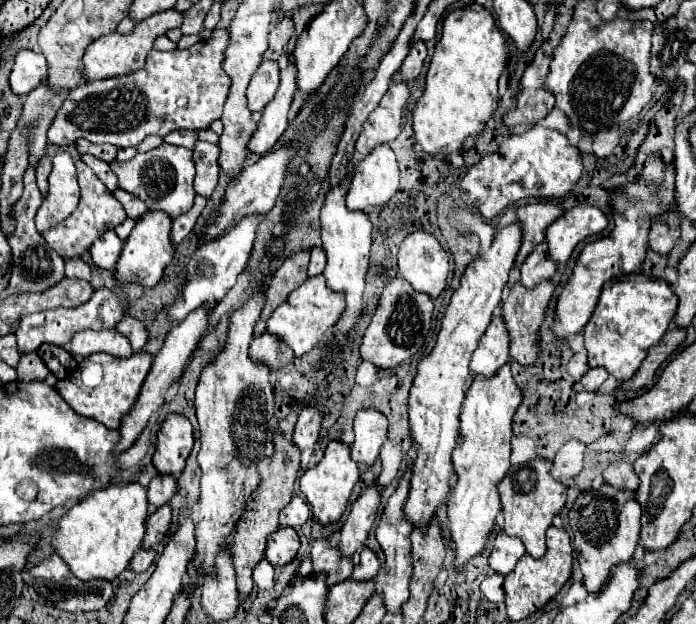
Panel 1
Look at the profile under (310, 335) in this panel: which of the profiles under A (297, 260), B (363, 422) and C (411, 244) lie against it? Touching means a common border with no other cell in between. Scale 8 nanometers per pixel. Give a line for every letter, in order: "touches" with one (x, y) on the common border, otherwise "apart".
A: touches (283, 302)
B: apart
C: apart

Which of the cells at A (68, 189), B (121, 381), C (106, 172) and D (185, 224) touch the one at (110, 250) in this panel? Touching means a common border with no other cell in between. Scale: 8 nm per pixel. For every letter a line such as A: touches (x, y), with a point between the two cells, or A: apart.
A: apart
B: apart
C: apart
D: apart

